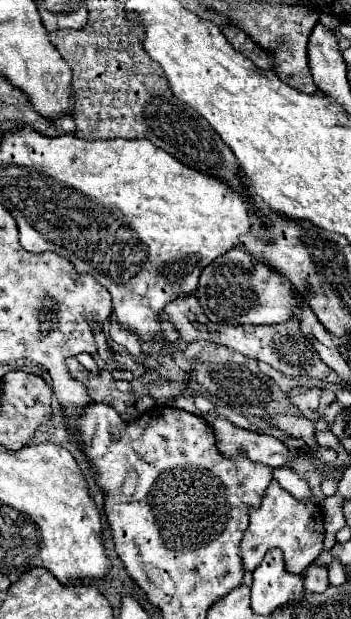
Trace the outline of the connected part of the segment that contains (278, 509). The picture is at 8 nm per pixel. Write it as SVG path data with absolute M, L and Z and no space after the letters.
M273 479L267 487L267 493L261 499L261 505L249 509L249 527L241 541L241 559L245 569L253 571L261 563L265 551L279 547L285 555L285 567L291 573L303 573L321 553L323 539L323 513L311 501L295 499Z

